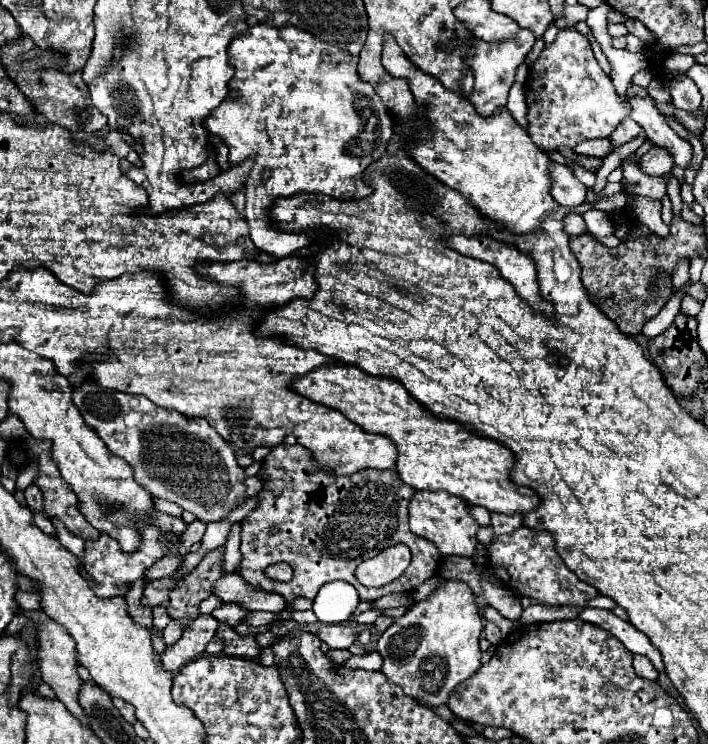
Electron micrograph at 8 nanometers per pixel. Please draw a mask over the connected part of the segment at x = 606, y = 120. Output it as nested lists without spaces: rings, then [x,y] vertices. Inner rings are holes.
[[[574,26],[560,28],[556,40],[542,50],[530,66],[524,92],[528,106],[526,130],[532,142],[546,152],[556,152],[560,146],[574,148],[592,138],[608,138],[632,112],[628,98],[616,94],[612,78],[596,62],[588,38]]]

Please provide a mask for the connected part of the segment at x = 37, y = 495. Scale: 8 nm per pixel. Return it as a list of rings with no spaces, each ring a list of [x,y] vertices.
[[[30,484],[24,492],[26,496],[26,504],[32,508],[32,510],[42,510],[42,492],[36,484]]]

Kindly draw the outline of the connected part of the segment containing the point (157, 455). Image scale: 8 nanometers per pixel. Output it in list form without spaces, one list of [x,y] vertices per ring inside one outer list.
[[[86,378],[80,386],[74,388],[72,400],[82,412],[86,424],[90,424],[98,432],[108,450],[114,456],[124,458],[134,468],[134,476],[138,476],[138,482],[144,484],[144,488],[148,488],[148,492],[152,492],[154,496],[182,506],[204,524],[224,520],[234,508],[238,508],[246,500],[244,468],[238,464],[230,444],[220,434],[216,434],[206,418],[190,418],[174,410],[158,408],[144,396],[102,388],[92,378]]]

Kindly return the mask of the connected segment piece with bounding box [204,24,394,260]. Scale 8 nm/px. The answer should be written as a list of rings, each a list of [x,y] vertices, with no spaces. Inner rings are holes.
[[[256,24],[256,26],[250,26],[248,34],[244,36],[238,36],[238,40],[232,40],[230,42],[230,48],[228,48],[228,58],[230,58],[230,64],[234,66],[234,78],[232,78],[232,84],[230,88],[238,92],[238,98],[228,98],[224,100],[218,110],[214,110],[208,120],[204,122],[204,128],[208,128],[208,132],[220,136],[222,140],[228,142],[228,150],[230,150],[230,162],[236,164],[238,160],[244,160],[246,156],[250,154],[258,154],[256,156],[256,162],[254,162],[254,172],[250,174],[250,180],[246,182],[246,222],[250,226],[250,238],[254,242],[254,246],[262,252],[266,252],[268,256],[276,258],[276,260],[282,260],[286,256],[292,256],[296,250],[302,250],[306,246],[310,246],[316,238],[310,238],[306,232],[282,232],[276,228],[276,224],[272,222],[270,218],[270,212],[274,208],[274,202],[278,198],[290,198],[294,194],[328,194],[332,198],[340,198],[340,200],[358,200],[358,198],[364,198],[364,196],[370,196],[370,184],[366,184],[364,180],[364,172],[384,156],[386,152],[386,146],[388,146],[388,140],[392,138],[394,130],[392,130],[392,118],[388,116],[386,112],[386,106],[382,104],[380,96],[374,92],[372,84],[368,82],[362,82],[358,78],[358,72],[356,72],[356,66],[358,66],[358,56],[352,56],[350,52],[346,50],[340,50],[340,48],[334,48],[332,44],[328,42],[322,42],[320,38],[308,34],[308,32],[302,32],[294,26],[286,26],[286,28],[276,28],[276,26],[268,26],[268,24]]]

